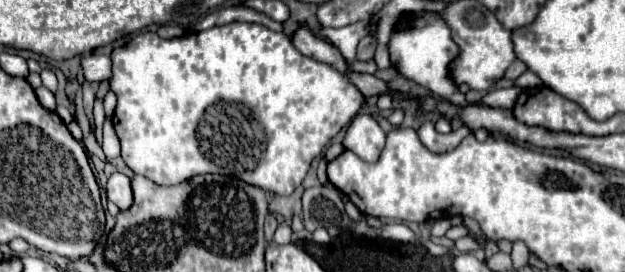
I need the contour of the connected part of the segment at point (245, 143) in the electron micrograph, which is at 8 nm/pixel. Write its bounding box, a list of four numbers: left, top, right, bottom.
[110,22,364,196]

